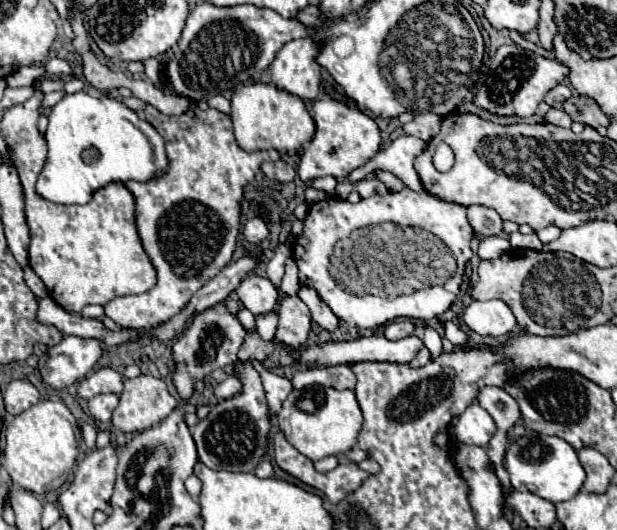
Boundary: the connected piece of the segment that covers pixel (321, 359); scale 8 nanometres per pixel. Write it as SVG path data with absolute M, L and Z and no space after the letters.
M382 334L378 336L360 336L356 340L348 340L348 342L318 342L312 346L306 346L298 358L298 364L304 368L330 368L330 366L340 366L340 364L358 364L358 362L396 362L396 364L408 364L418 348L422 348L422 340L416 336L408 336L402 340L386 340Z

